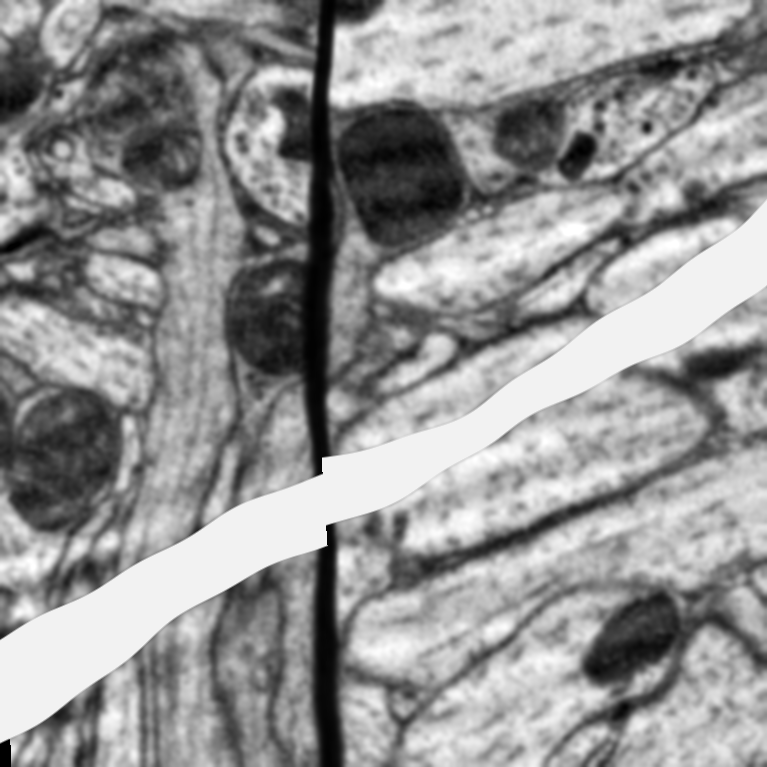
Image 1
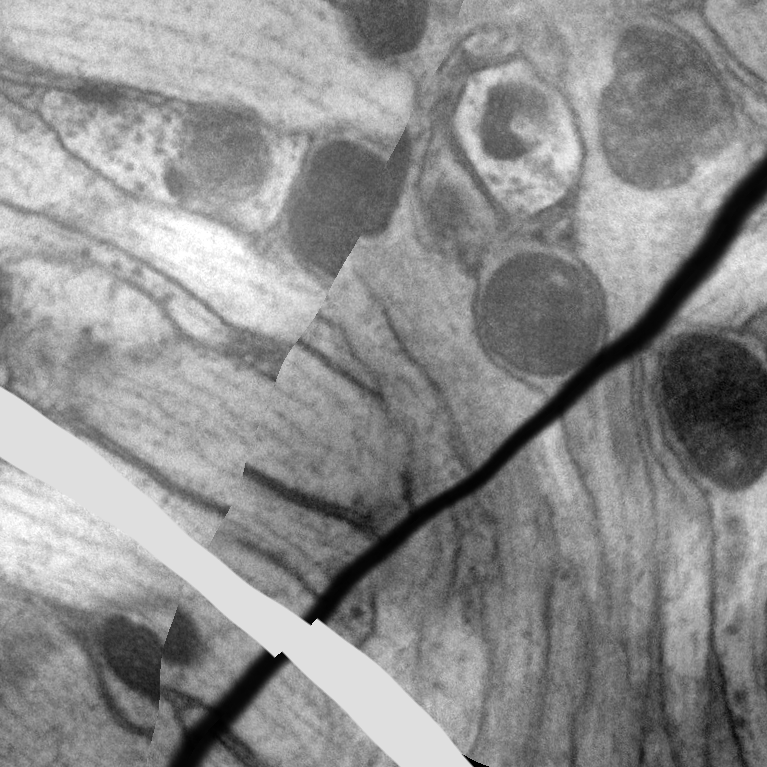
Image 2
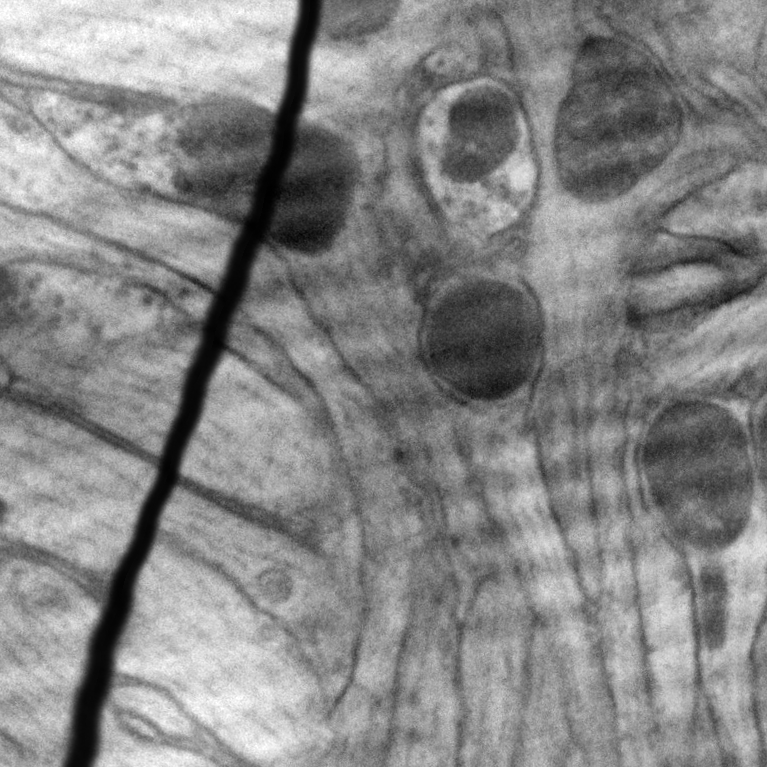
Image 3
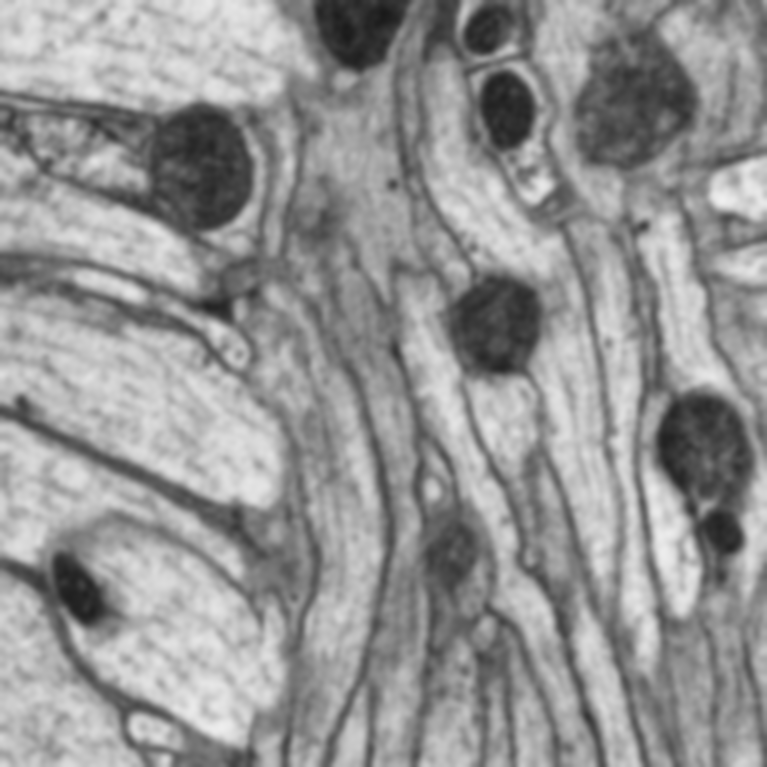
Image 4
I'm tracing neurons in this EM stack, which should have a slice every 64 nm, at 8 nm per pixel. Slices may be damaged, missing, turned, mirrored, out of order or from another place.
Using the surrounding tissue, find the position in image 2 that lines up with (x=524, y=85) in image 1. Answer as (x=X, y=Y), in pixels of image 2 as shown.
(x=231, y=105)

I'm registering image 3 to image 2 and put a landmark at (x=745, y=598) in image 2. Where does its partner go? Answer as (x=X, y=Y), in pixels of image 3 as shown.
(x=730, y=646)

